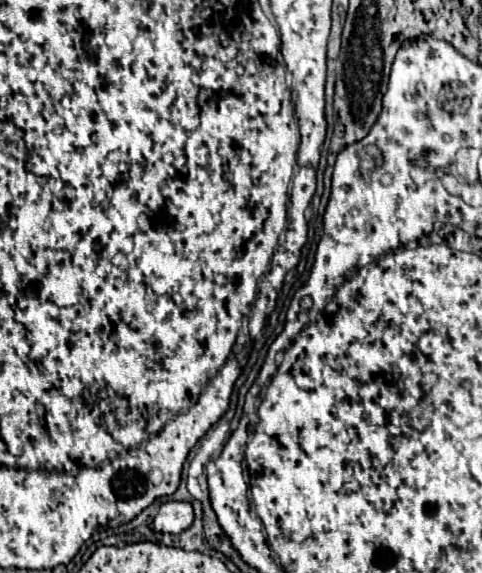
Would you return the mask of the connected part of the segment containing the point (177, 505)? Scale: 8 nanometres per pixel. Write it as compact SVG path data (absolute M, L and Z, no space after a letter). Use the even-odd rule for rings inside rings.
M166 501L158 507L158 513L150 521L150 529L154 533L170 533L178 535L186 531L194 521L192 505L186 501Z

